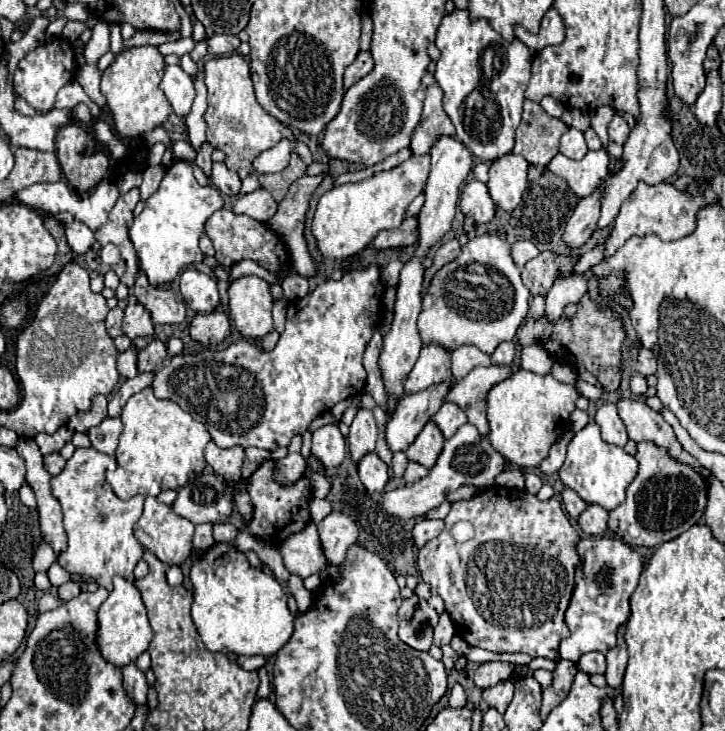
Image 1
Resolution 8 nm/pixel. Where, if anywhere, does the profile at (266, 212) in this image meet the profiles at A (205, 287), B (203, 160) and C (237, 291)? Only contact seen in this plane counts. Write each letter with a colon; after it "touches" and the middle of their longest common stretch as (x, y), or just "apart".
A: apart
B: apart
C: apart

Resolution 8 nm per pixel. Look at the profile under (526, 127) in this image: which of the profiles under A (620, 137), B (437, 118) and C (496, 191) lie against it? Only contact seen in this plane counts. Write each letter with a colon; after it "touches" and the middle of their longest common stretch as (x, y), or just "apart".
A: apart
B: apart
C: touches (521, 156)

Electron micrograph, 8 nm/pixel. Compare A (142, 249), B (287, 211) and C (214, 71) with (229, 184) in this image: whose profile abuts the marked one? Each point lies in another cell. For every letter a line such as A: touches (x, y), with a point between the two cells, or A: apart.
A: touches (218, 190)
B: apart
C: touches (232, 170)

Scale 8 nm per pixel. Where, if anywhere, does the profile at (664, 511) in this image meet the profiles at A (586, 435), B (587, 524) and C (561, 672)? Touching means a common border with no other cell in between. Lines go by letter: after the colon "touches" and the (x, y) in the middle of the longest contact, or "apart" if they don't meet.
A: touches (628, 483)
B: touches (607, 520)
C: apart

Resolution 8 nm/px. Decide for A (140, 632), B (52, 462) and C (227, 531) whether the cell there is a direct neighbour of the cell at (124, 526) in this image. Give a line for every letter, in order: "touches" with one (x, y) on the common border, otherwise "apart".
A: touches (115, 576)
B: touches (61, 470)
C: apart

